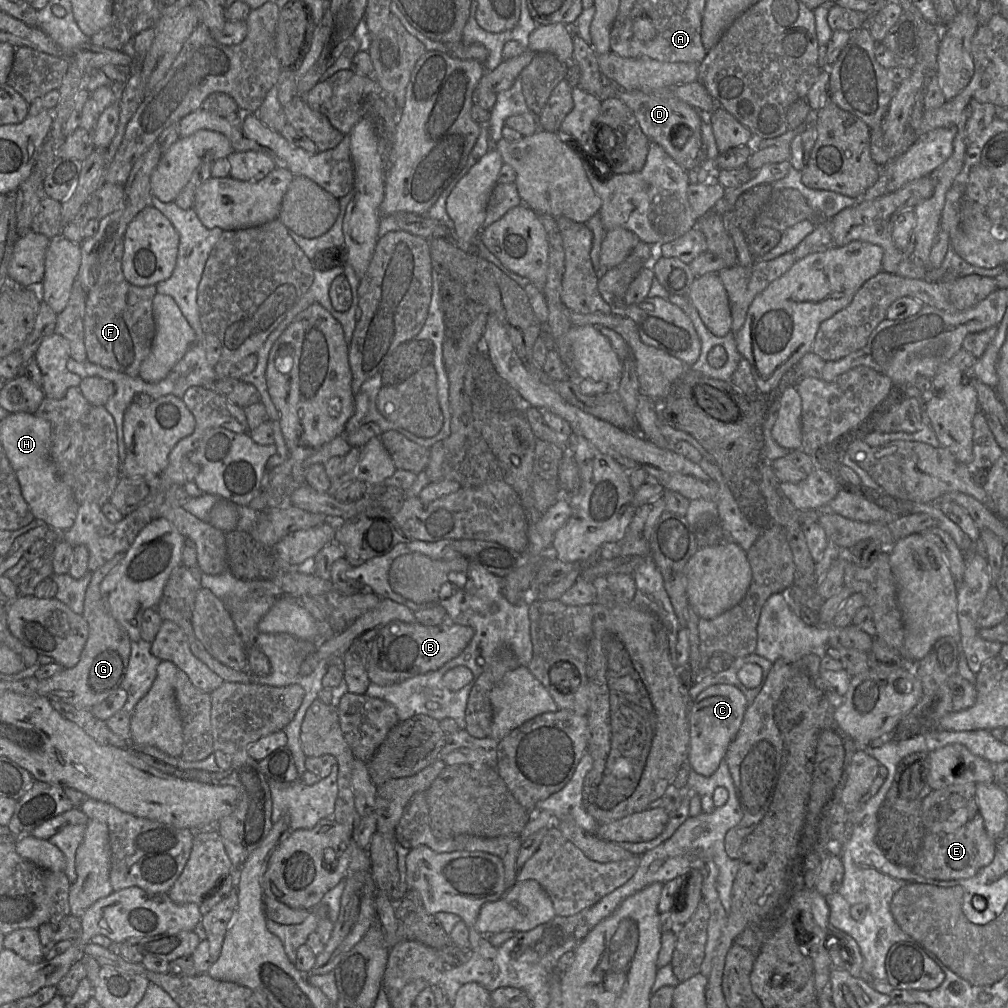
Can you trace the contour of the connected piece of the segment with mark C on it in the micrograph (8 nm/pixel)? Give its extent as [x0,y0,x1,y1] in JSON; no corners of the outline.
[687,684,747,777]

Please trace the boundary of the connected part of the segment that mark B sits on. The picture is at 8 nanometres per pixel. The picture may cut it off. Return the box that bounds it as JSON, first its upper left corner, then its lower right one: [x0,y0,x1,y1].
[367,621,473,686]

